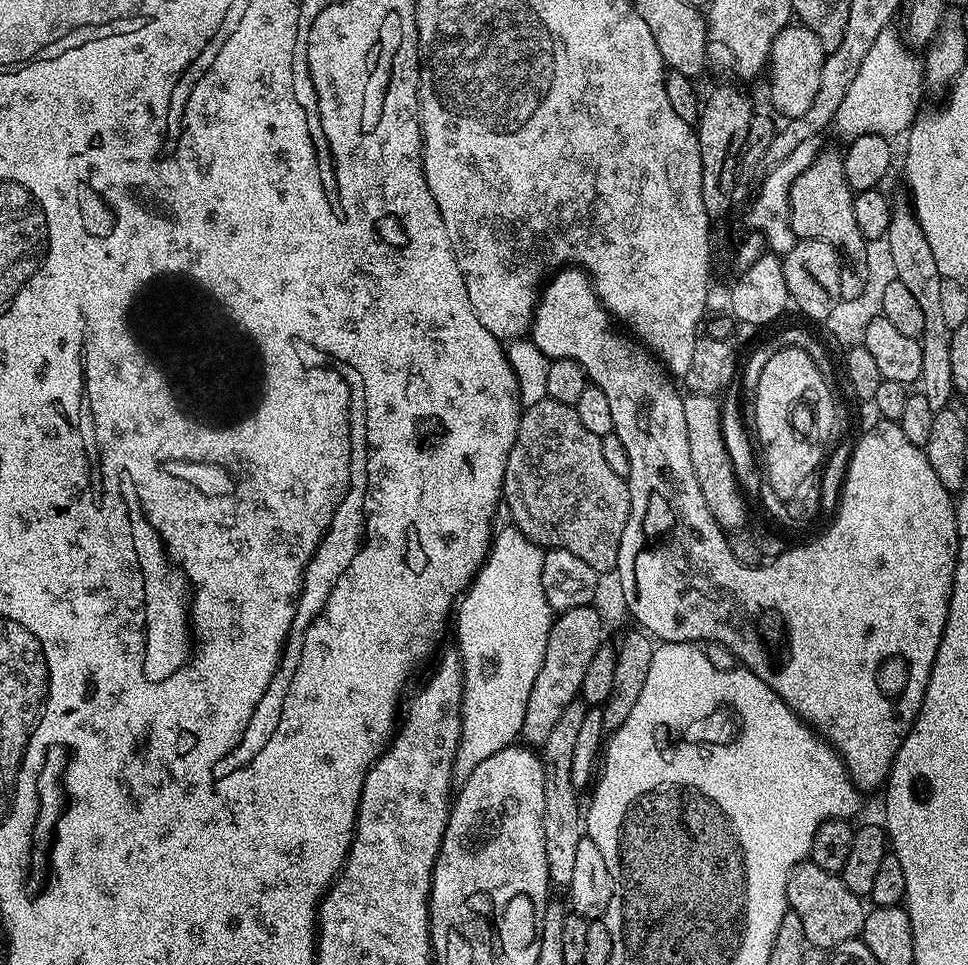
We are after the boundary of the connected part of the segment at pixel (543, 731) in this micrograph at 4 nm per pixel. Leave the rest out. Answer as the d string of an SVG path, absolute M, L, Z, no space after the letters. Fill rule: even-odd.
M592 604L566 610L553 619L541 669L526 699L526 712L519 734L525 745L542 746L550 735L550 729L558 723L558 718L562 718L562 710L579 697L587 664L602 643L600 630L602 623Z

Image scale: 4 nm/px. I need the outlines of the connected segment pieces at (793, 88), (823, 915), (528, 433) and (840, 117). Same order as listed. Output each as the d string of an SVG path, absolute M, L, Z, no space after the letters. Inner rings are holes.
M799 22L789 23L788 27L776 35L772 43L770 63L767 65L768 96L772 104L784 115L785 121L798 118L814 102L818 95L818 85L822 78L822 66L826 53L822 42L814 35L814 30Z
M810 862L795 864L790 870L788 881L786 882L786 898L791 912L798 914L798 919L802 921L802 926L806 930L806 938L809 944L819 948L834 949L842 942L855 940L864 931L864 917L866 915L865 901L852 893L839 875L834 872L821 870Z
M546 399L529 404L521 411L518 434L506 458L502 500L506 508L508 504L515 528L541 548L570 550L570 554L582 558L582 562L587 562L598 574L615 569L618 546L622 546L622 530L626 530L630 518L628 481L606 466L600 437L582 426L573 405Z
M889 26L878 34L874 46L870 46L870 51L866 54L858 74L854 77L854 82L846 94L846 99L842 106L838 106L838 114L834 121L834 132L844 136L845 141L858 138L862 134L878 134L896 138L896 135L907 133L912 123L916 121L918 113L921 111L920 99L926 96L924 86L924 69L919 55L906 43L903 35L899 31L895 32L895 27Z

